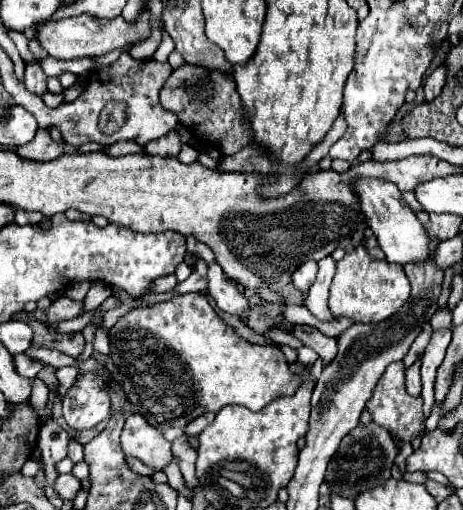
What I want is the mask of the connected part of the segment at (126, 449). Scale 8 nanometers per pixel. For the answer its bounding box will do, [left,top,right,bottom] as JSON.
[121,415,173,471]

